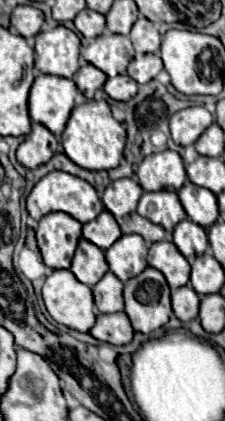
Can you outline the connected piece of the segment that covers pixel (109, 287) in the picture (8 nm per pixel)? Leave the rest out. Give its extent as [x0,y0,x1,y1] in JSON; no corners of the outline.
[92,272,124,312]

